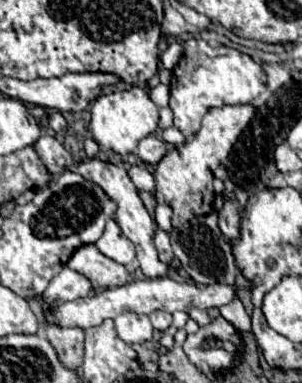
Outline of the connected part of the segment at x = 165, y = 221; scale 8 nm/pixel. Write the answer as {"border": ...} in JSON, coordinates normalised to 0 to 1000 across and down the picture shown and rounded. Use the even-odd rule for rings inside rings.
{"border":[[[526,530],[513,546],[513,577],[526,587],[526,598],[540,603],[566,603],[566,540],[553,530]]]}

